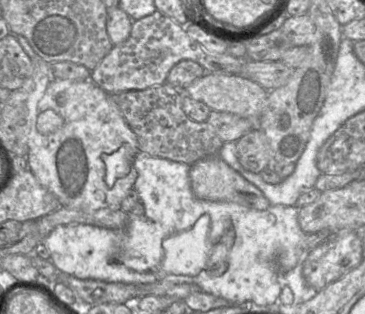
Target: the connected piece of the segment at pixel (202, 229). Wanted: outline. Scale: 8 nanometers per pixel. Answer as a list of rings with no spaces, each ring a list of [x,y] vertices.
[[[202,215],[196,223],[188,230],[175,233],[164,239],[162,248],[164,251],[162,270],[167,275],[196,276],[206,265],[211,248],[209,241],[210,216]]]

